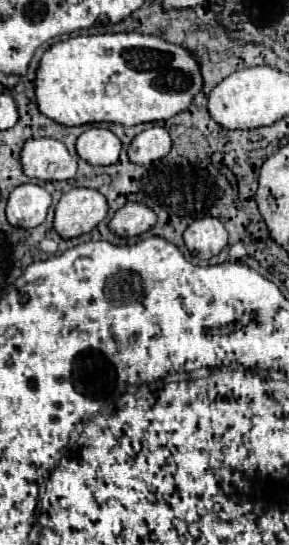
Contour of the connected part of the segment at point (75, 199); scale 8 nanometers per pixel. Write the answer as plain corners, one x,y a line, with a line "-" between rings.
73,187
57,203
53,227
63,239
71,239
93,231
105,215
107,201
99,191

